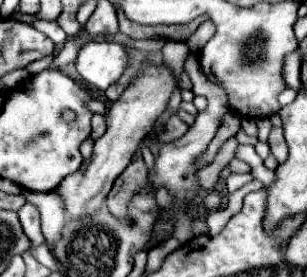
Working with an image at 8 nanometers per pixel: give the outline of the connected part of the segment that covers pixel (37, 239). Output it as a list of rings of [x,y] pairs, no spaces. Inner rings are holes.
[[[25,204],[21,210],[19,210],[19,220],[21,220],[21,226],[25,230],[25,234],[29,236],[31,240],[31,246],[41,246],[45,244],[45,238],[41,234],[41,220],[39,220],[39,210],[33,206],[33,204]]]

